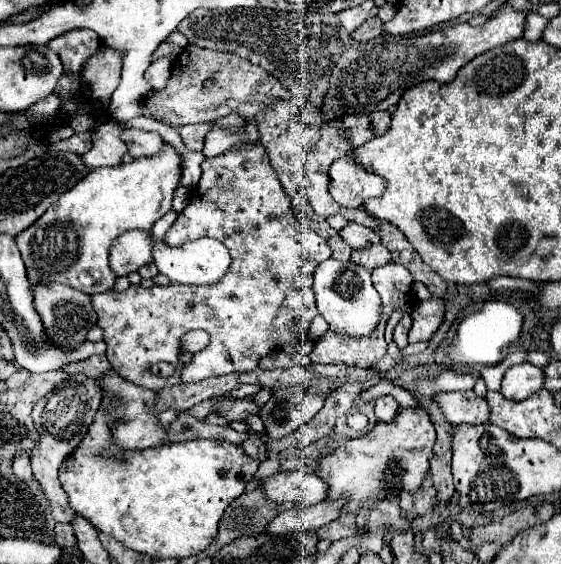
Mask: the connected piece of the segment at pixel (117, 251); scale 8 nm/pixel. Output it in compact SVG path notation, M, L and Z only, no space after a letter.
M128 230L112 244L110 268L116 276L126 276L132 270L140 270L140 266L152 262L152 250L154 242L148 232Z

